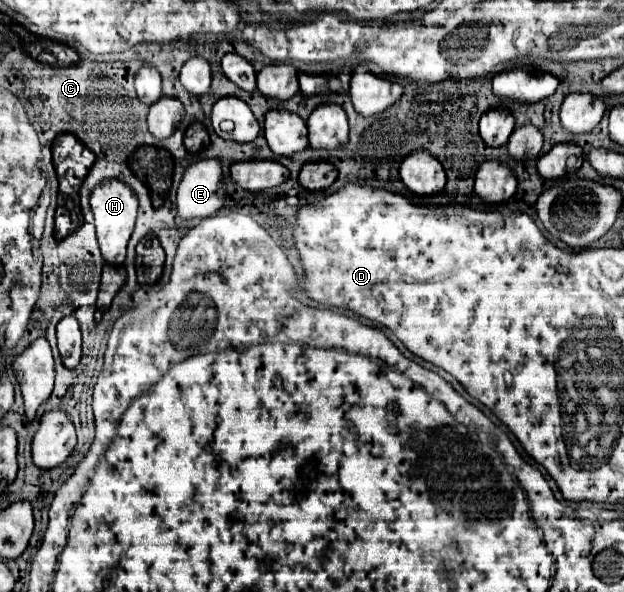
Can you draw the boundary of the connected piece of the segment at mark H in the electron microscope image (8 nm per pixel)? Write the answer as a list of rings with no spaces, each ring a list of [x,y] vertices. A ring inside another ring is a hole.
[[[104,181],[102,185],[98,185],[92,191],[90,205],[92,205],[94,219],[96,219],[96,237],[98,237],[98,243],[100,243],[102,257],[108,265],[120,267],[126,259],[126,245],[128,245],[128,239],[134,231],[138,199],[128,185],[124,185],[120,181]]]

